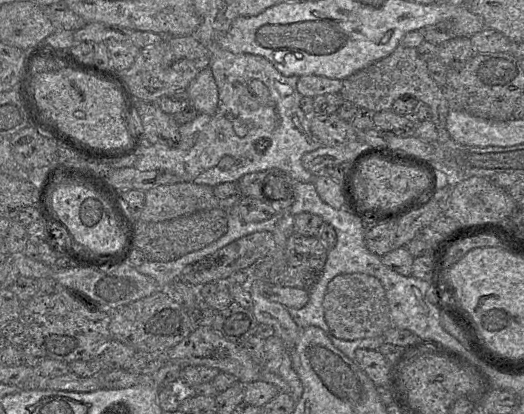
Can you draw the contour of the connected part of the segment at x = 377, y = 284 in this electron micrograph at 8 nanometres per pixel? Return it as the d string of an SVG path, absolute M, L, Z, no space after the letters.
M367 274L337 275L328 284L323 300L324 316L332 335L353 341L383 337L391 327L391 313L381 282Z

